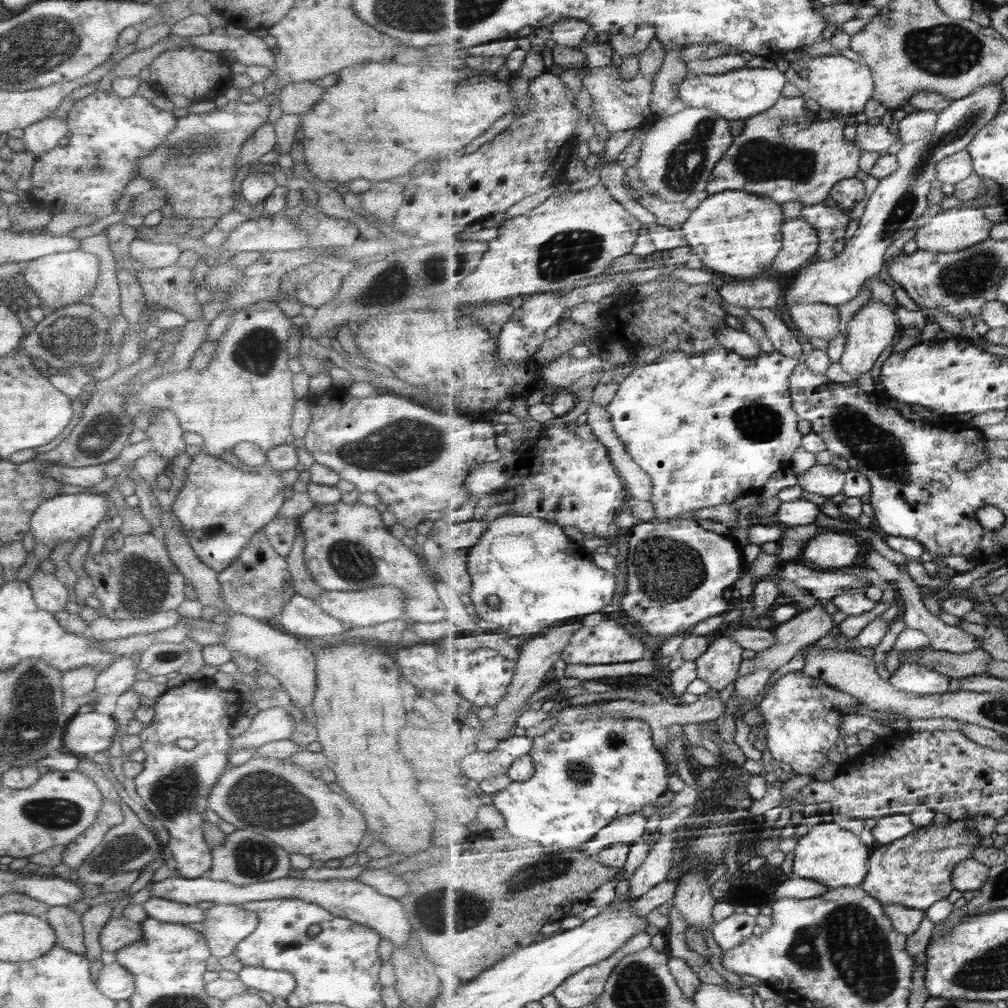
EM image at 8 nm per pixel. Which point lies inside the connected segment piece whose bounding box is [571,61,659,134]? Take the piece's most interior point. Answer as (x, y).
(623, 104)

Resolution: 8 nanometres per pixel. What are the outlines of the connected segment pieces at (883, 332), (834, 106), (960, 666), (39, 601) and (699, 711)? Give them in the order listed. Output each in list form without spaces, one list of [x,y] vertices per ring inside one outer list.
[[[871,300],[851,318],[846,332],[846,349],[842,354],[843,370],[852,376],[852,381],[857,380],[862,374],[871,372],[879,356],[897,342],[901,326],[898,324],[896,309],[885,303],[875,303]]]
[[[840,54],[794,60],[786,70],[786,75],[787,80],[797,86],[805,98],[811,98],[821,107],[846,116],[863,113],[867,102],[874,98],[876,86],[871,68]]]
[[[930,647],[900,654],[900,662],[923,664],[935,672],[941,672],[955,679],[987,675],[993,660],[992,655],[981,648],[969,653],[953,654]]]
[[[36,569],[24,581],[30,588],[30,594],[37,608],[54,613],[63,610],[67,604],[71,589],[61,584],[52,574],[41,573]]]
[[[699,696],[698,700],[691,704],[688,701],[681,701],[681,703],[661,701],[659,704],[639,704],[639,702],[633,702],[631,700],[621,700],[616,698],[613,701],[600,704],[599,709],[595,709],[594,713],[603,713],[604,715],[615,715],[617,717],[635,717],[641,720],[645,719],[645,722],[651,726],[651,732],[653,732],[653,742],[655,742],[655,748],[659,751],[663,751],[665,743],[667,741],[668,731],[665,729],[669,724],[702,724],[708,720],[717,721],[723,716],[725,706],[723,702],[719,700],[719,696]]]

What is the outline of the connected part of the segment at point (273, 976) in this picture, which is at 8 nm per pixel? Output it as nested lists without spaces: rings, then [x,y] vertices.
[[[243,966],[237,973],[238,979],[252,992],[268,992],[276,999],[285,999],[295,990],[294,978],[288,972]]]

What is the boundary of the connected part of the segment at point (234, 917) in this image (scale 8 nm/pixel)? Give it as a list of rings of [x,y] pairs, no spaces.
[[[218,904],[205,910],[205,918],[201,924],[203,924],[201,933],[208,953],[219,959],[233,952],[235,945],[255,928],[257,918],[253,912],[247,911],[239,904]]]

